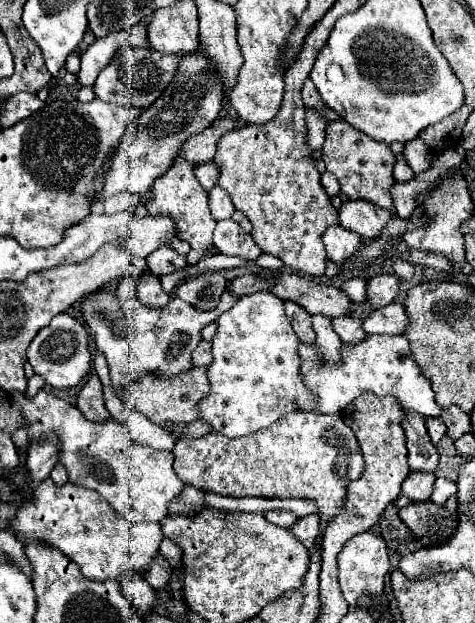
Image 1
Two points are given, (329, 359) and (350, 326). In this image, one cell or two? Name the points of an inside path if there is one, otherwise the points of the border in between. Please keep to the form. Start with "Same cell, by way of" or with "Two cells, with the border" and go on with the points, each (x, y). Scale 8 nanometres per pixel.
Two cells, with the border (332, 320), (334, 331), (336, 331), (336, 333), (340, 336), (340, 339), (343, 341), (343, 344)

